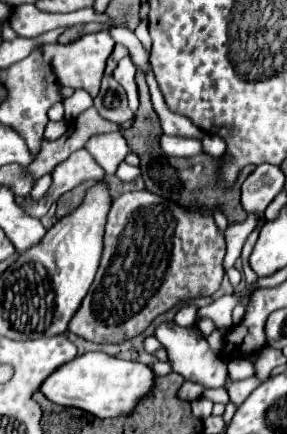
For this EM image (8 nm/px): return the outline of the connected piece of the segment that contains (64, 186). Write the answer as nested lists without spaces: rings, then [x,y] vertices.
[[[86,149],[74,151],[64,163],[60,163],[54,169],[54,173],[52,173],[54,181],[52,181],[52,187],[48,189],[46,197],[42,201],[34,203],[34,207],[30,207],[30,209],[34,209],[34,217],[44,217],[48,213],[50,205],[62,193],[78,187],[80,183],[84,183],[88,179],[102,179],[104,175],[106,175],[104,169],[94,161],[94,157]]]

